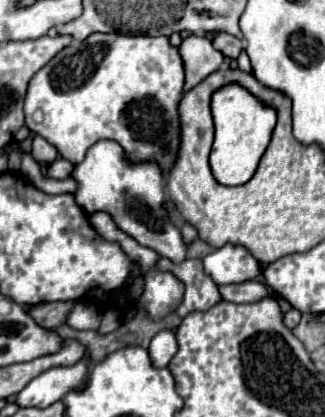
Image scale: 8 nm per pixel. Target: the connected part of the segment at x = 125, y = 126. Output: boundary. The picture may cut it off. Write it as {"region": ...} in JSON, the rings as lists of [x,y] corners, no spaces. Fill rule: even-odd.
{"region":[[[91,34],[87,40],[83,42],[73,42],[71,46],[63,48],[55,58],[51,58],[29,82],[29,90],[27,90],[27,98],[25,98],[25,124],[27,128],[33,132],[33,134],[39,134],[43,136],[47,142],[51,142],[59,154],[65,158],[65,160],[71,160],[73,164],[75,162],[81,162],[83,160],[83,154],[99,140],[103,138],[115,138],[123,150],[127,150],[127,154],[131,154],[131,158],[155,158],[161,166],[163,166],[163,174],[167,174],[167,170],[173,166],[175,158],[177,158],[177,150],[179,150],[179,116],[177,116],[177,104],[179,104],[179,98],[183,94],[183,80],[185,80],[185,74],[183,74],[183,60],[179,58],[179,52],[177,48],[173,48],[169,44],[169,38],[167,36],[157,36],[157,38],[151,38],[151,36],[123,36],[123,34]]]}

